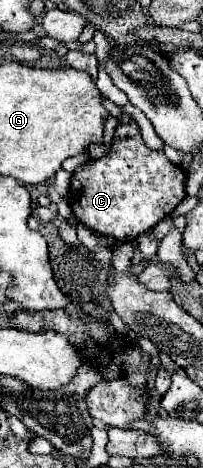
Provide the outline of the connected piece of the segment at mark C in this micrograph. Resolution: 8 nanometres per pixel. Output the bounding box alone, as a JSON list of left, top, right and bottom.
[68,122,186,242]

